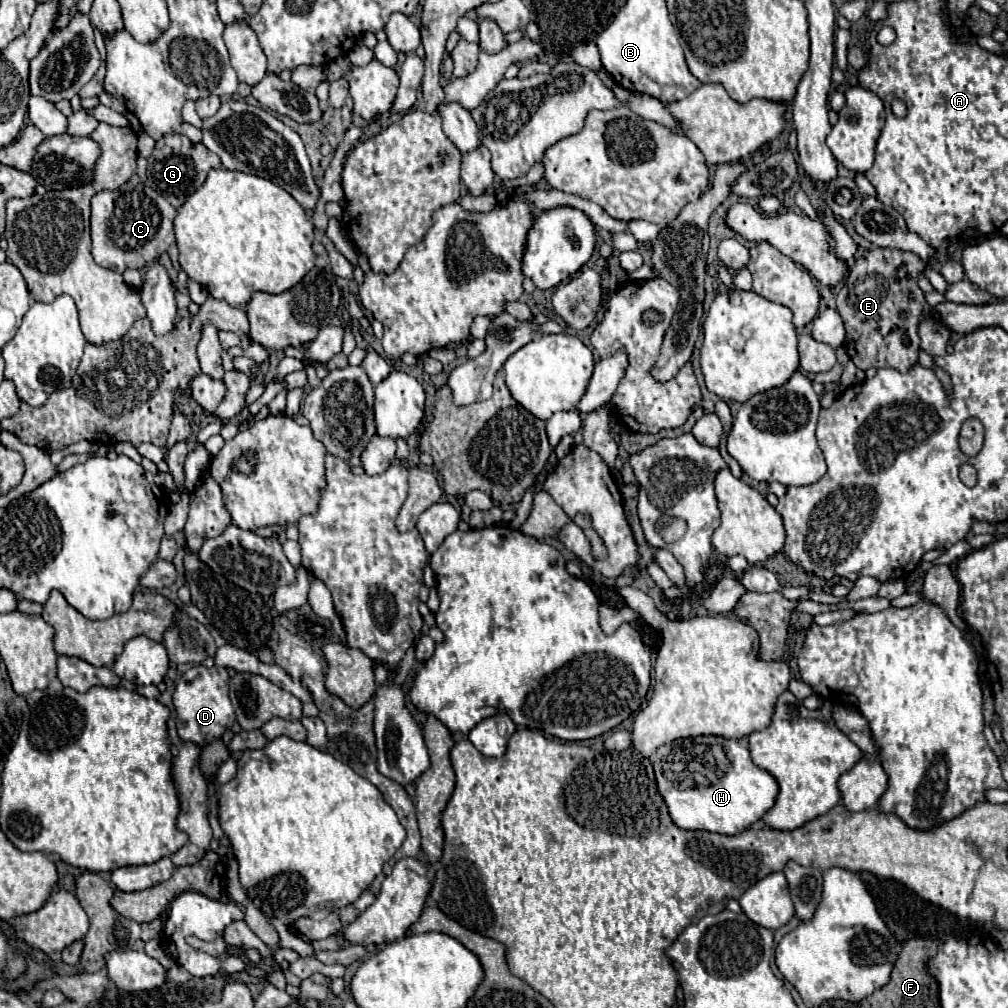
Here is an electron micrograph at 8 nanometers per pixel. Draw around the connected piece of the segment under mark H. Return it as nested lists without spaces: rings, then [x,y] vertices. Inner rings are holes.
[[[688,737],[662,745],[652,755],[658,791],[668,807],[668,813],[680,829],[702,829],[722,835],[736,835],[760,821],[774,805],[778,785],[770,773],[758,769],[746,747],[720,737]],[[716,743],[724,745],[726,763],[716,761],[708,749]]]

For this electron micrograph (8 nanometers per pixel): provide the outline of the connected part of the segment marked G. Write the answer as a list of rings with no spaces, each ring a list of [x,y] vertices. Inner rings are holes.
[[[180,135],[178,137],[178,145],[174,147],[162,147],[154,149],[152,155],[148,157],[148,185],[162,197],[166,197],[166,201],[170,201],[170,205],[174,205],[176,209],[182,205],[182,201],[186,201],[186,197],[190,197],[190,193],[194,193],[206,179],[206,173],[210,169],[218,169],[220,165],[220,157],[216,153],[210,153],[210,149],[206,149],[202,143],[192,143],[188,137]]]

